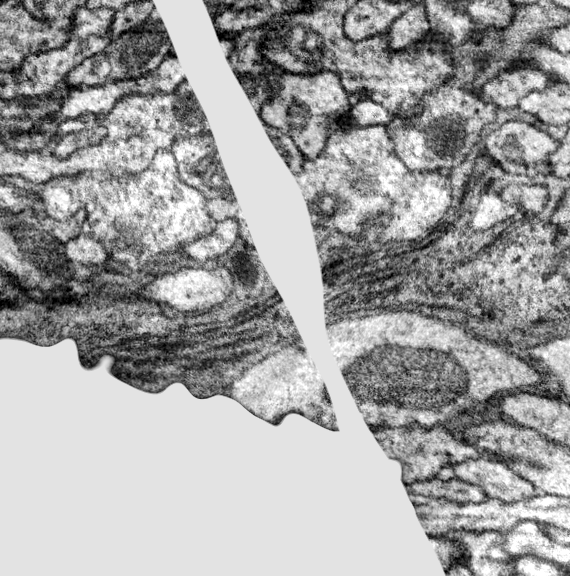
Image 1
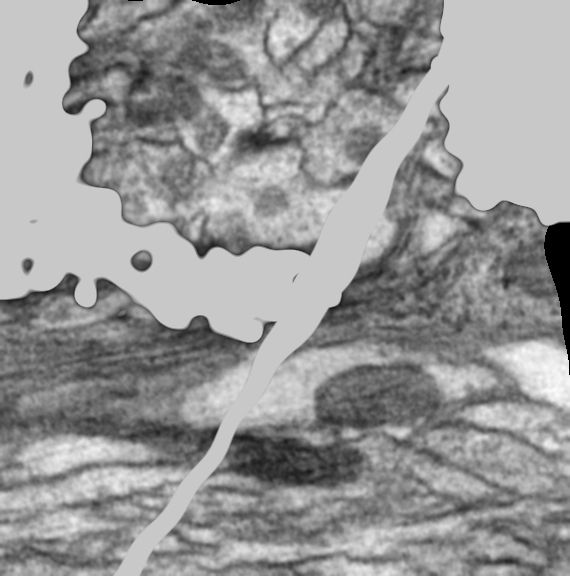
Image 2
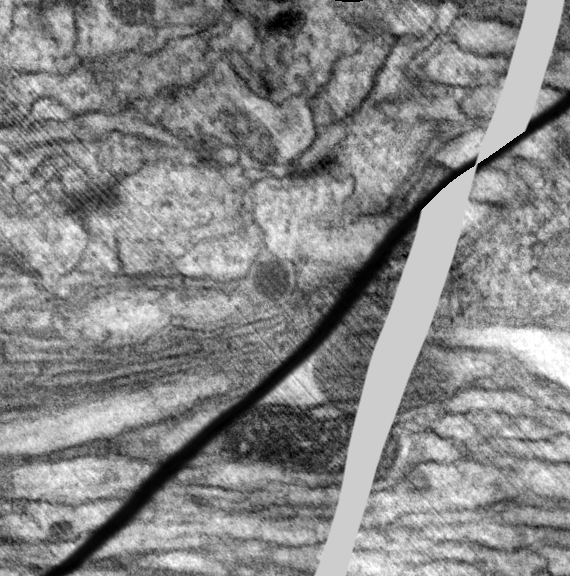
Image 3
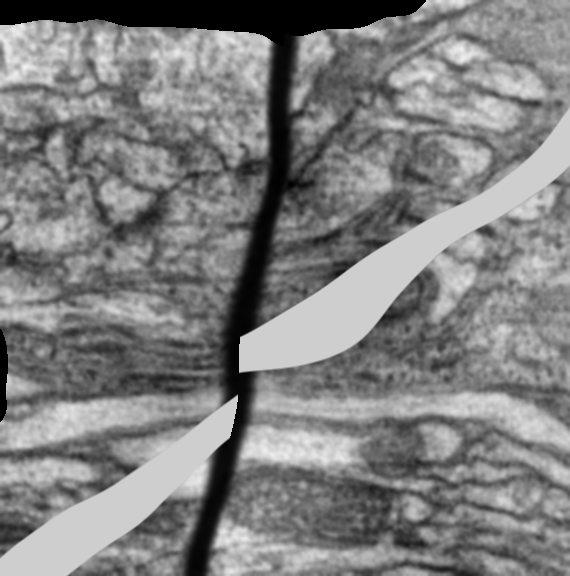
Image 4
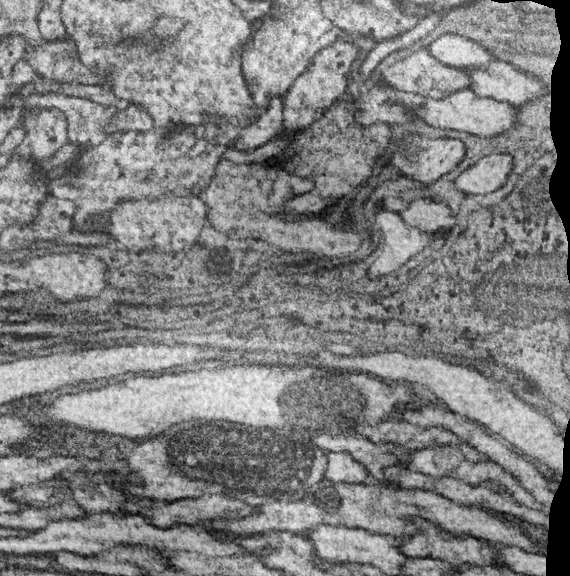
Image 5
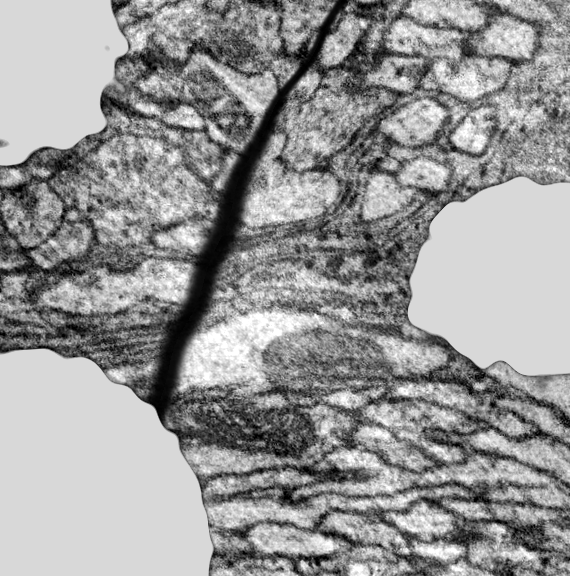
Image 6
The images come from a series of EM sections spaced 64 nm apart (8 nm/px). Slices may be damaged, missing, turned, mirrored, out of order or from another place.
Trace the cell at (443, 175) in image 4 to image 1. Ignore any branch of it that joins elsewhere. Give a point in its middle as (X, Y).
(516, 147)

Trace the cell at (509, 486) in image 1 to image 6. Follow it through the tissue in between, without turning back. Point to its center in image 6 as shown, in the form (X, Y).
(378, 440)

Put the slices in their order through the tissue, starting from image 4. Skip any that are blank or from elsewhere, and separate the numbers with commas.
4, 5, 3, 6, 2, 1

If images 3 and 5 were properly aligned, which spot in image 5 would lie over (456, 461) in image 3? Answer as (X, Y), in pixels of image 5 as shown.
(371, 487)

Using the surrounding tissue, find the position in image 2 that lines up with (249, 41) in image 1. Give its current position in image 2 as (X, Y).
(160, 62)

